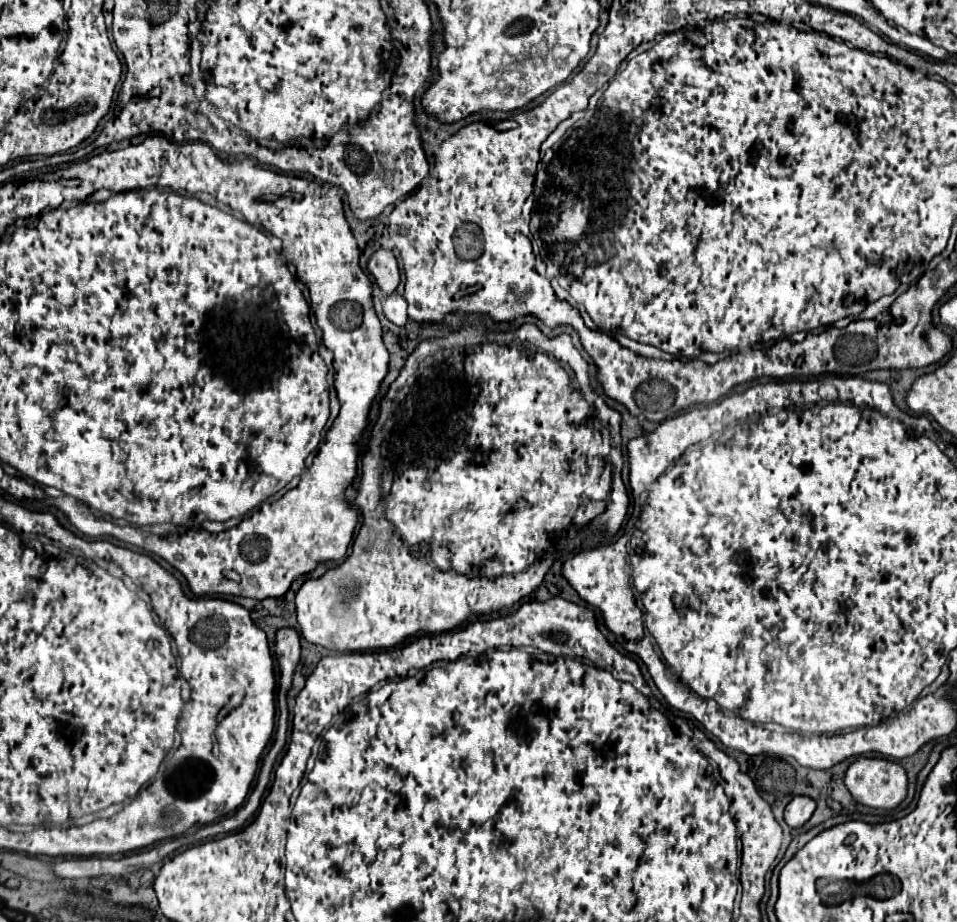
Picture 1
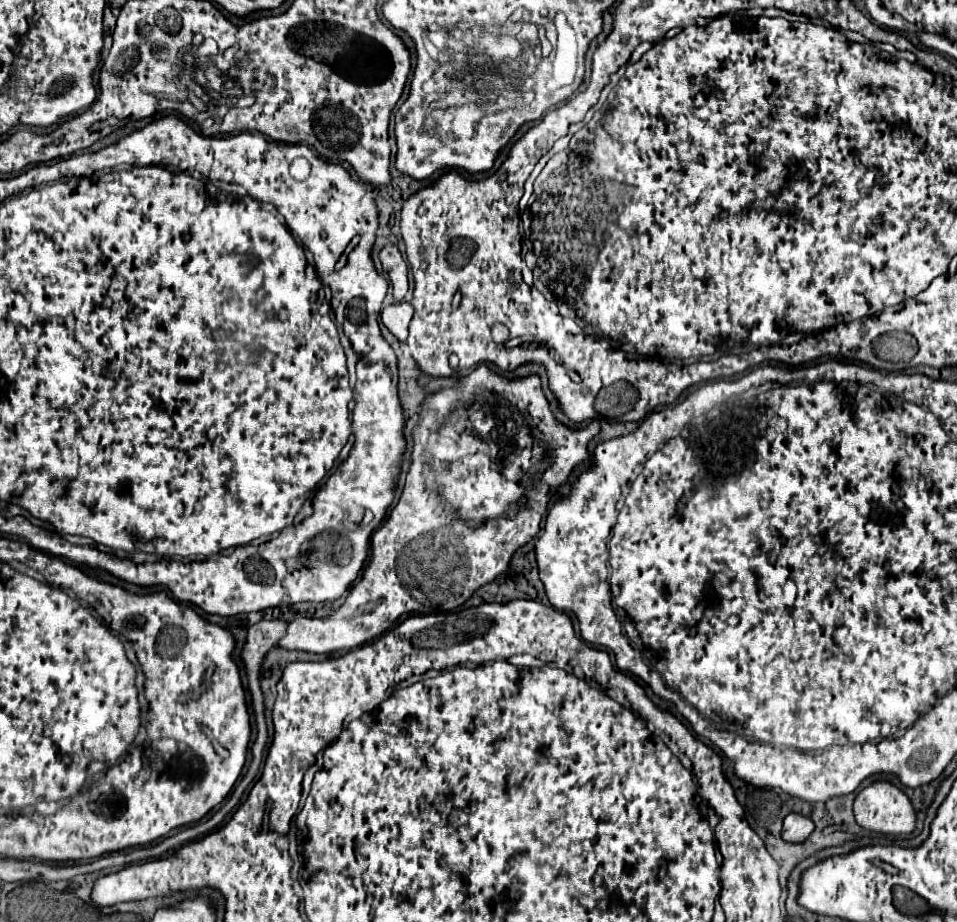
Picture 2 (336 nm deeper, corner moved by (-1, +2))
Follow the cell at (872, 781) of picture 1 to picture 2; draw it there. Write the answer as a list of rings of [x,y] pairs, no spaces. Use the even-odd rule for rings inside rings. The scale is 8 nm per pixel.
[[[876,781],[858,793],[854,817],[862,829],[884,835],[904,835],[916,827],[916,813],[910,799],[888,781]]]

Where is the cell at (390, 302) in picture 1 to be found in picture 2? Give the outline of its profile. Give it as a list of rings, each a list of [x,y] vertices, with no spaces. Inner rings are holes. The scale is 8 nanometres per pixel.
[[[404,301],[394,303],[382,311],[382,323],[398,341],[406,341],[410,319],[412,319],[412,305]]]

